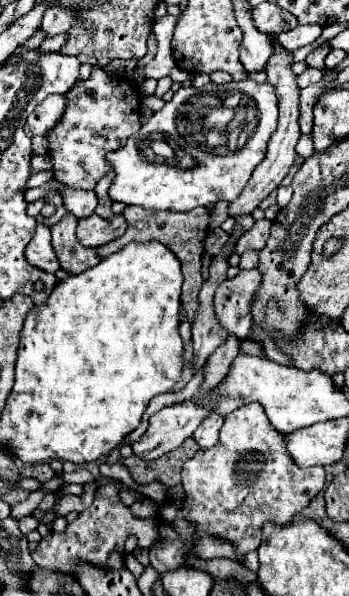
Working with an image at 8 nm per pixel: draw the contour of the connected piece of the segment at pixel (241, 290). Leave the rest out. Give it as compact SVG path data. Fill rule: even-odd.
M240 270L234 278L224 280L214 294L214 312L218 324L238 340L250 334L250 296L258 290L262 276L254 270Z

